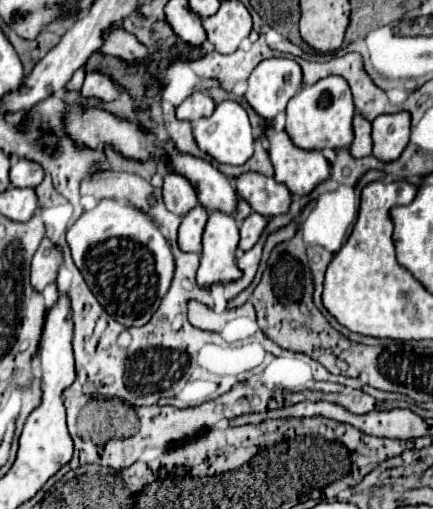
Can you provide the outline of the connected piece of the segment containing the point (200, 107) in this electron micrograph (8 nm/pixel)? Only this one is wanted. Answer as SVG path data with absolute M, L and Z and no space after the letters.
M193 92L177 106L177 118L195 122L203 116L211 116L215 110L215 102L207 92Z

